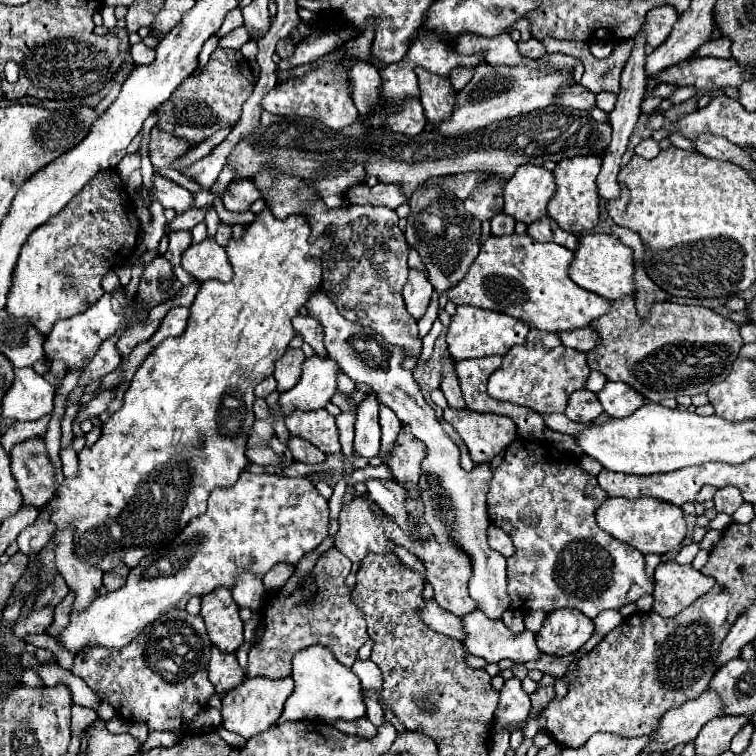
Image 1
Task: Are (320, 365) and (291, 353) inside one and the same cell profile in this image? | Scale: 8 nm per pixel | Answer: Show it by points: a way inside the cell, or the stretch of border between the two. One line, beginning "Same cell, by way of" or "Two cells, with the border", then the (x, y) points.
Two cells, with the border (281, 393), (288, 392), (288, 390), (291, 390), (301, 380), (301, 367), (306, 358)

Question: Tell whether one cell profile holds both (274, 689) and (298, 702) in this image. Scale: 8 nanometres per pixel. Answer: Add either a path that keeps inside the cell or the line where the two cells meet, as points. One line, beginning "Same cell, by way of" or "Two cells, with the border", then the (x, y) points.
Two cells, with the border (275, 726), (282, 715), (286, 700), (292, 695), (295, 688), (294, 679), (291, 677)

